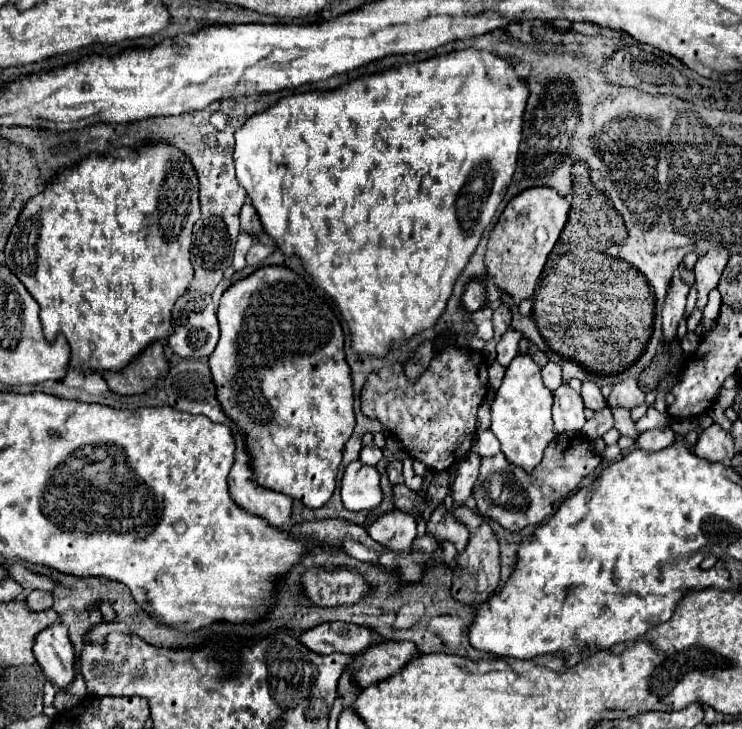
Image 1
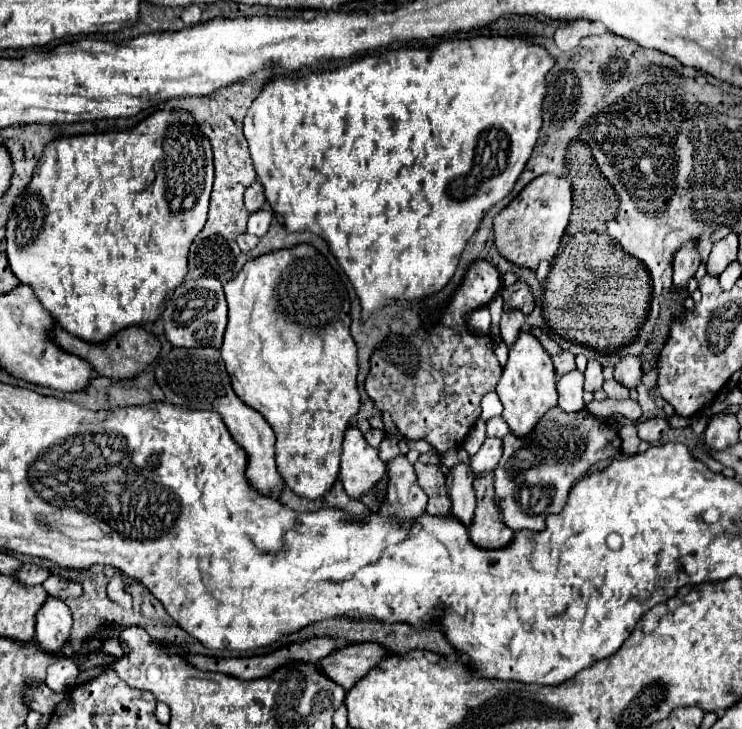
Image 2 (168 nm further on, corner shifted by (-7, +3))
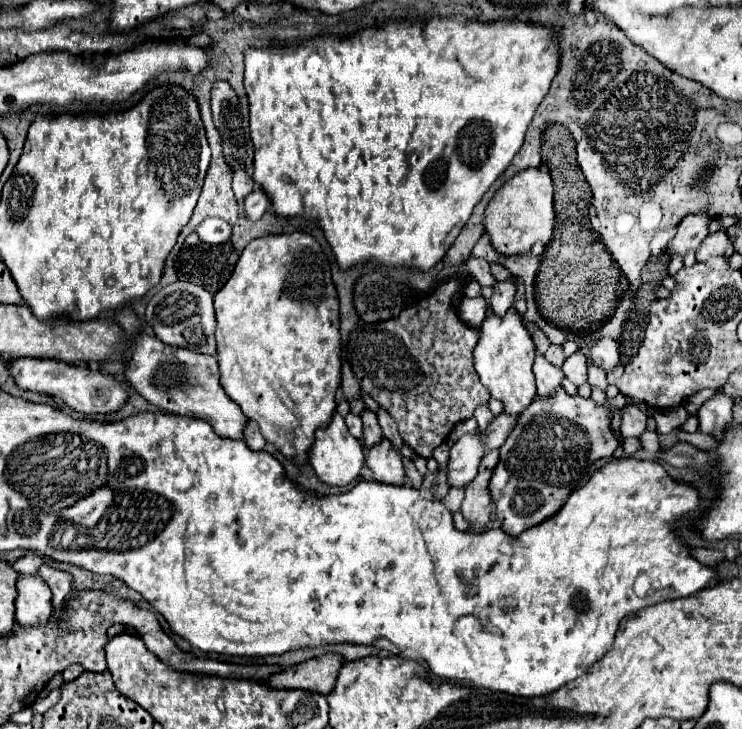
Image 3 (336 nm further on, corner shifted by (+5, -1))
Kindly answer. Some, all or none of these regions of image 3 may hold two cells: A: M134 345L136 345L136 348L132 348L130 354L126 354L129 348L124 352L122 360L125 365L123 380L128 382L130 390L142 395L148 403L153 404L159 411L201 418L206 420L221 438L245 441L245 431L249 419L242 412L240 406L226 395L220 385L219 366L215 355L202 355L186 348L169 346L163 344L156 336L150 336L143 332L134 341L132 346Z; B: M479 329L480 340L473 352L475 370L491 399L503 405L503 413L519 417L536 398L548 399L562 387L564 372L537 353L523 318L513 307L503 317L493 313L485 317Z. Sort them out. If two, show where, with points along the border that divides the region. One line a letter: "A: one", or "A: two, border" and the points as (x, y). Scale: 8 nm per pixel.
A: one
B: two, border (537, 353), (532, 364), (532, 374), (535, 377), (536, 393), (539, 396)

